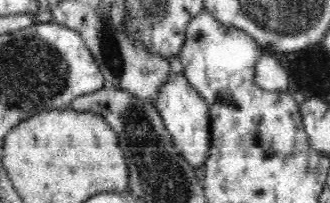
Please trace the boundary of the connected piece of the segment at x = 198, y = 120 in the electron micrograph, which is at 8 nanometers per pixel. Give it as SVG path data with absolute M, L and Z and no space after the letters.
M172 72L158 91L155 106L164 122L165 129L173 138L173 147L179 151L179 155L184 156L195 169L203 169L208 158L211 138L209 106L201 94L189 83L183 73Z

